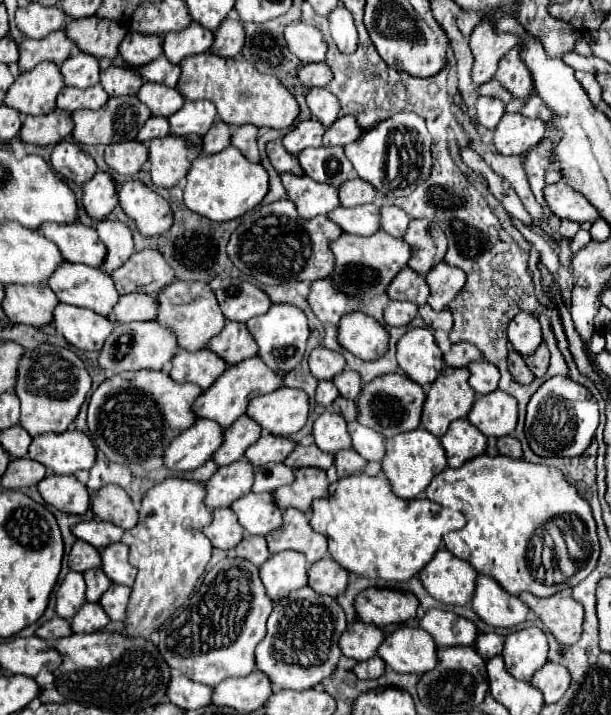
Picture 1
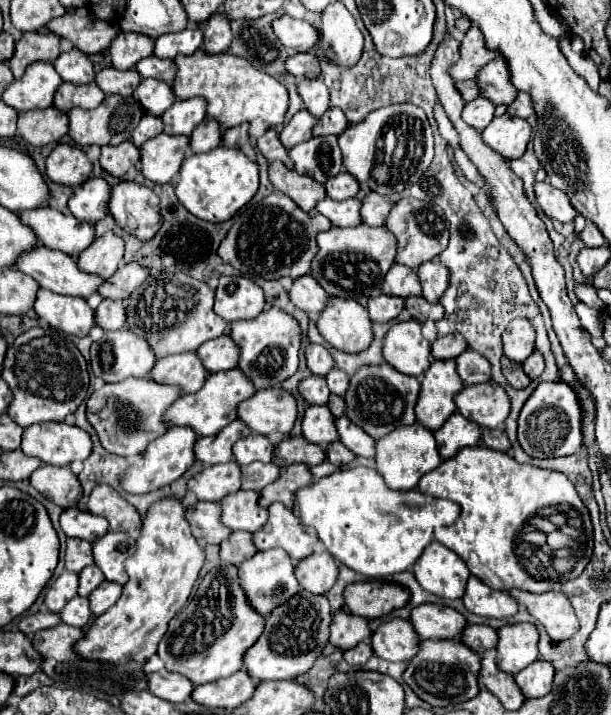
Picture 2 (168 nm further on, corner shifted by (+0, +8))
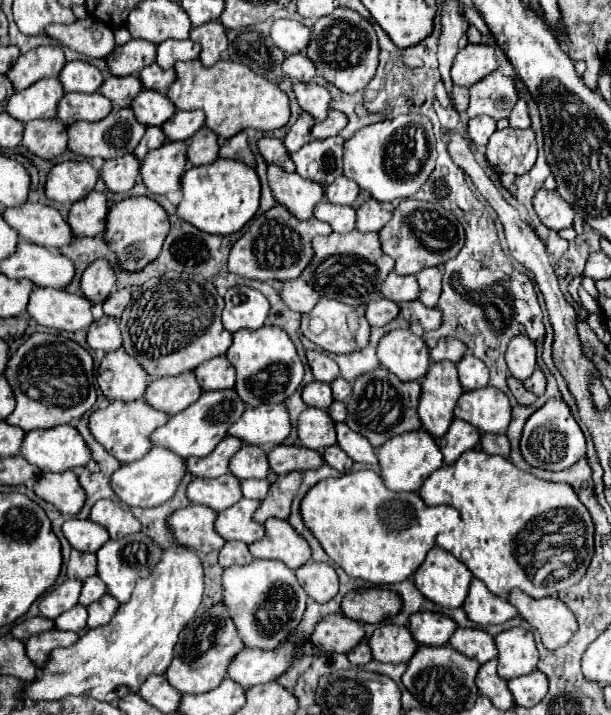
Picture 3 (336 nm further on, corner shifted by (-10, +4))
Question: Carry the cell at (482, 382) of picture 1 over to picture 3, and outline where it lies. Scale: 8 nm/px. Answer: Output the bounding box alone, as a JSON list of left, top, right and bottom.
[456,352,490,390]

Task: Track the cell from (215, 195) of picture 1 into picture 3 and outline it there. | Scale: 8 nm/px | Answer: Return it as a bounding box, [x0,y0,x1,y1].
[178,158,260,234]

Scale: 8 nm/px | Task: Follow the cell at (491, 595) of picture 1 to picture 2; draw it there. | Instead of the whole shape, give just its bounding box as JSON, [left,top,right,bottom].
[462,576,518,618]

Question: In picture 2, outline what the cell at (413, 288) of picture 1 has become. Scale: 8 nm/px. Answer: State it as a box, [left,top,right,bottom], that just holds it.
[382,264,420,298]

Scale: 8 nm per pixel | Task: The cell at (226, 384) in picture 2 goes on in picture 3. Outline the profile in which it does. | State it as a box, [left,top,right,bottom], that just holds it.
[152,388,246,458]

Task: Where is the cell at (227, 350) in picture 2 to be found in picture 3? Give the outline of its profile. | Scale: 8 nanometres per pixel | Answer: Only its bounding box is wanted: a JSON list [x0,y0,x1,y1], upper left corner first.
[194,354,236,390]

